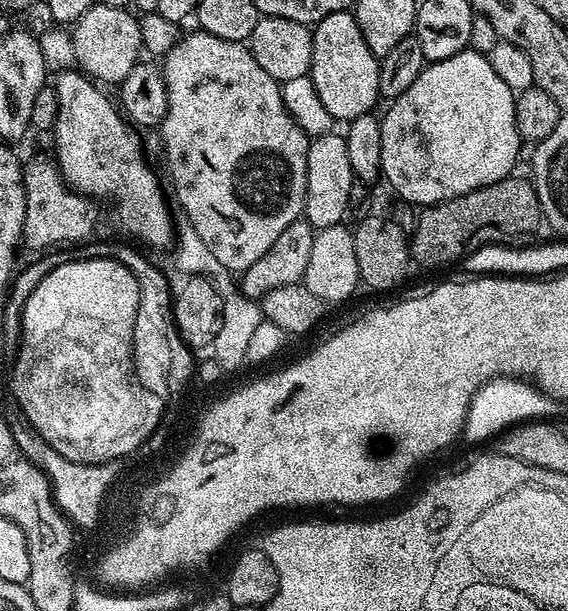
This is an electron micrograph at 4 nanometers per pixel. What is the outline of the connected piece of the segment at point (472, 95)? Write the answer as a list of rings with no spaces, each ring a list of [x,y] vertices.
[[[467,50],[456,54],[452,58],[444,58],[443,60],[435,60],[427,63],[422,69],[422,73],[416,78],[416,82],[412,82],[412,86],[408,86],[408,90],[404,90],[404,94],[400,94],[394,100],[389,101],[386,113],[381,113],[382,121],[382,170],[381,175],[386,176],[388,183],[394,187],[394,192],[402,200],[407,200],[410,204],[418,204],[417,206],[429,206],[431,204],[439,204],[445,200],[451,200],[457,196],[468,194],[472,190],[476,190],[485,184],[492,182],[500,182],[506,179],[515,171],[514,168],[518,164],[518,155],[524,149],[524,141],[521,134],[516,130],[516,110],[514,109],[515,92],[508,86],[508,82],[504,82],[500,78],[500,74],[496,74],[496,70],[492,70],[492,62],[489,55],[473,50]]]

